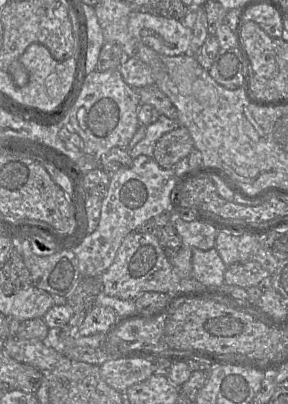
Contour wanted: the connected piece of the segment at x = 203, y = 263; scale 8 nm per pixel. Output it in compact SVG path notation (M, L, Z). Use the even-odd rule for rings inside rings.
M215 248L207 251L192 249L192 277L203 285L225 290L221 286L225 285L226 268Z

